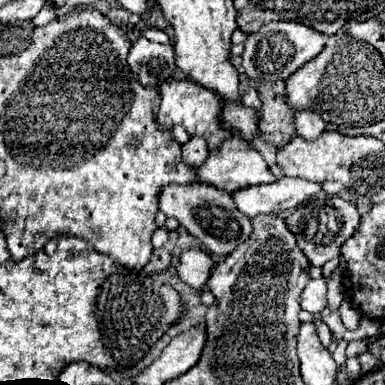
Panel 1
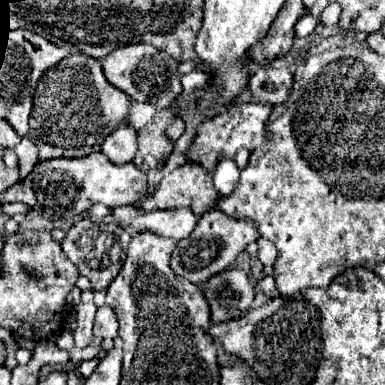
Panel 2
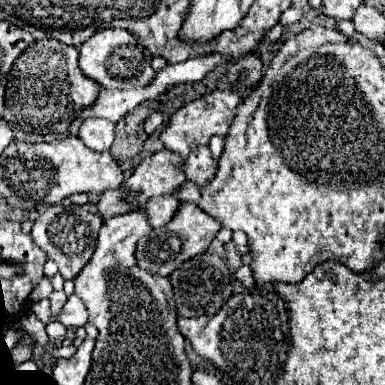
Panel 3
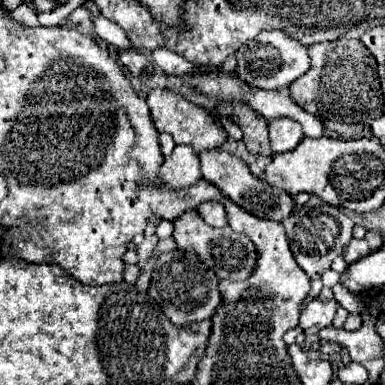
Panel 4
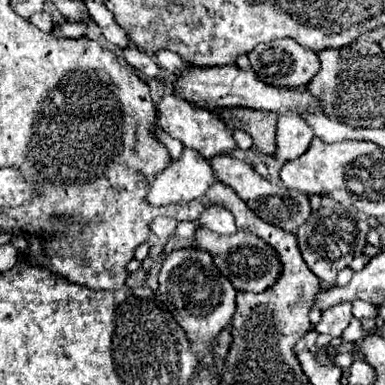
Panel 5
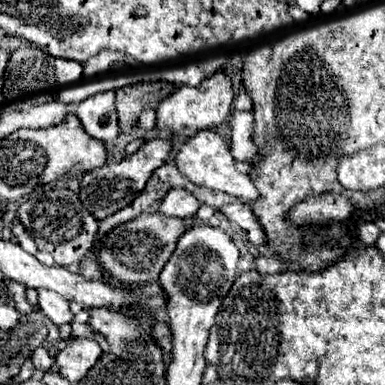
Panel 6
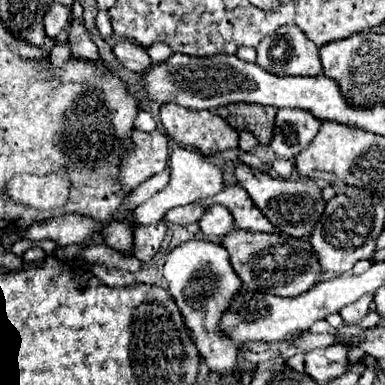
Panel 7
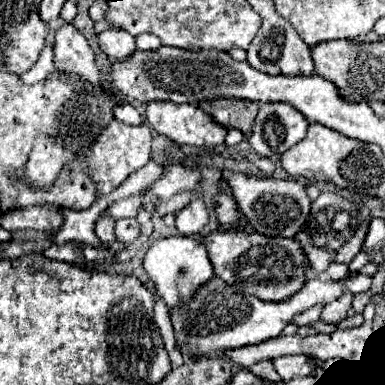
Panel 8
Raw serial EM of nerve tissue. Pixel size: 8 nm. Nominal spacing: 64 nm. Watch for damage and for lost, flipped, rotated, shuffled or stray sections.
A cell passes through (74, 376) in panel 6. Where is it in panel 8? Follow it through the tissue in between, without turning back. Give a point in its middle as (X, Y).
(287, 366)

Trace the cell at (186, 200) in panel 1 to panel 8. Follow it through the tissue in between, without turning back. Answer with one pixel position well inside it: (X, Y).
(272, 268)

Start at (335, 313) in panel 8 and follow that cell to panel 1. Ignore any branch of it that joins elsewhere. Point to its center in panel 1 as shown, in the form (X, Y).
(314, 297)

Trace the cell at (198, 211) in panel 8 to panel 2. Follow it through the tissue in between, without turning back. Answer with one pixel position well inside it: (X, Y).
(178, 223)

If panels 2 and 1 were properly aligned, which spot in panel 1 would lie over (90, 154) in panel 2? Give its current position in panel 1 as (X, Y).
(335, 131)

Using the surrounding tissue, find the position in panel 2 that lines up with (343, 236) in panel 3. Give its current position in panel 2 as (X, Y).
(370, 243)

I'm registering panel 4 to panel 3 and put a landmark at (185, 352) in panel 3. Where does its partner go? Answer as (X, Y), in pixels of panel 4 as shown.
(199, 352)

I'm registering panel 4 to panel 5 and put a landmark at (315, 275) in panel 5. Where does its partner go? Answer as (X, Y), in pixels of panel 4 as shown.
(303, 271)

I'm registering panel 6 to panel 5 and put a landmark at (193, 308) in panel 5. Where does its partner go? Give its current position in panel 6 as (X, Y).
(200, 294)

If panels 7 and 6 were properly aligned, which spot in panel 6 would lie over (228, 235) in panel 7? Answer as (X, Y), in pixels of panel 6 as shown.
(172, 220)

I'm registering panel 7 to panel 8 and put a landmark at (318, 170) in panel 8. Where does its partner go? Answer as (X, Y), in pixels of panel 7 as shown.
(335, 168)

